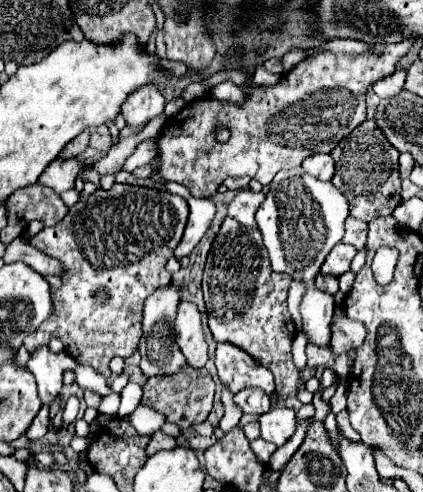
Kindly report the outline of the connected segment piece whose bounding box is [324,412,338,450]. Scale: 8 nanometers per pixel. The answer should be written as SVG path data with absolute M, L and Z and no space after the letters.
M330 412L328 416L326 416L326 420L324 420L324 428L326 428L326 432L328 432L328 436L330 436L330 442L334 444L334 448L338 450L338 428L336 428L336 416Z

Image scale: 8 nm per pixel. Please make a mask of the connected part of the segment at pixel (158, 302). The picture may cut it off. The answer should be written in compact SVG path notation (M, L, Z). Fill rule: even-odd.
M174 282L160 286L148 300L144 302L144 312L142 312L142 338L140 338L140 370L146 378L150 376L160 376L168 372L176 372L176 368L182 368L186 364L184 354L176 346L176 336L174 336L174 318L180 306L180 296L182 288Z

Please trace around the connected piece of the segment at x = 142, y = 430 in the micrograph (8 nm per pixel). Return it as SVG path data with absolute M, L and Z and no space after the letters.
M140 404L140 406L138 406L130 416L126 416L126 418L132 422L132 426L138 430L138 434L154 434L154 432L158 432L158 430L164 426L164 422L166 422L166 418L164 418L162 414L150 410L150 408L144 406L144 404Z

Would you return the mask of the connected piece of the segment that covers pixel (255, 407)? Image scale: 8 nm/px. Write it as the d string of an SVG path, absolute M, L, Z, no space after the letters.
M244 388L244 392L234 395L236 406L242 410L242 414L264 414L272 408L270 396L260 392L260 388Z

